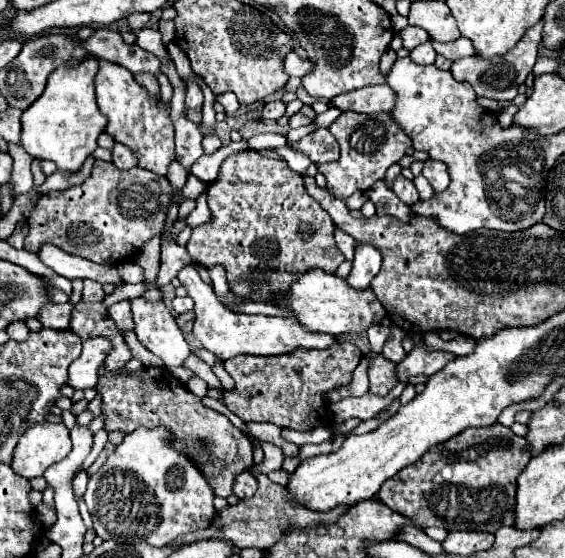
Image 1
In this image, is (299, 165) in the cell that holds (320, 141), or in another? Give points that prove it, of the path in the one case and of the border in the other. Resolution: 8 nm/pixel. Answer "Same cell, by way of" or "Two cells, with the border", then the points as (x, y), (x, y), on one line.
Two cells, with the border (285, 146), (288, 146), (289, 150), (292, 150), (293, 152), (298, 152), (307, 155), (311, 163)

